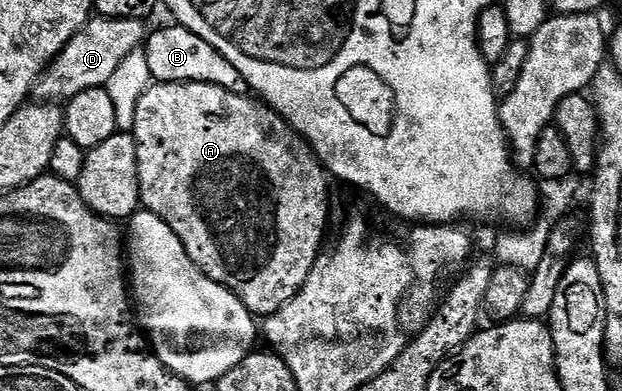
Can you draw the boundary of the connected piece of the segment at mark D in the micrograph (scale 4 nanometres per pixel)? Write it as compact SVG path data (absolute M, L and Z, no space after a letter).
M94 17L61 50L49 69L37 80L35 94L42 103L61 104L91 88L106 87L119 64L142 49L147 38L146 23L139 18Z

